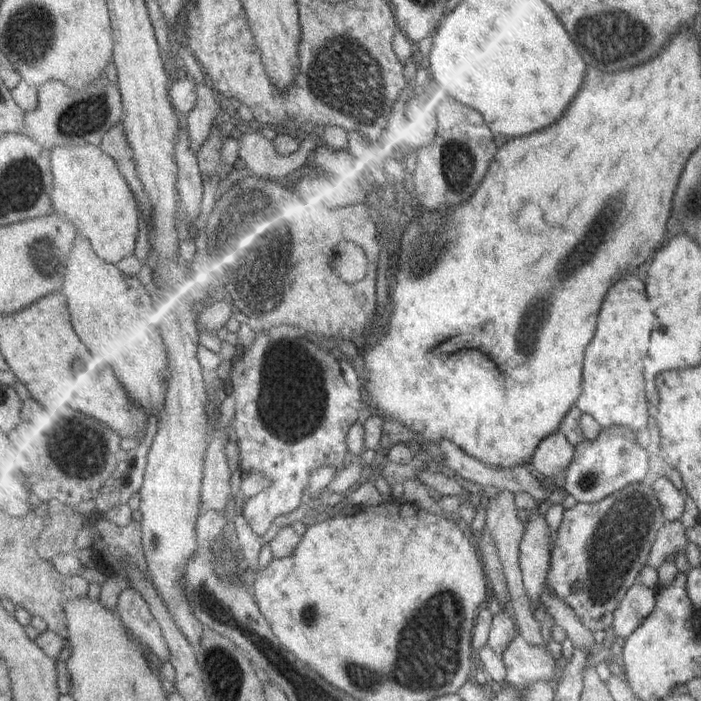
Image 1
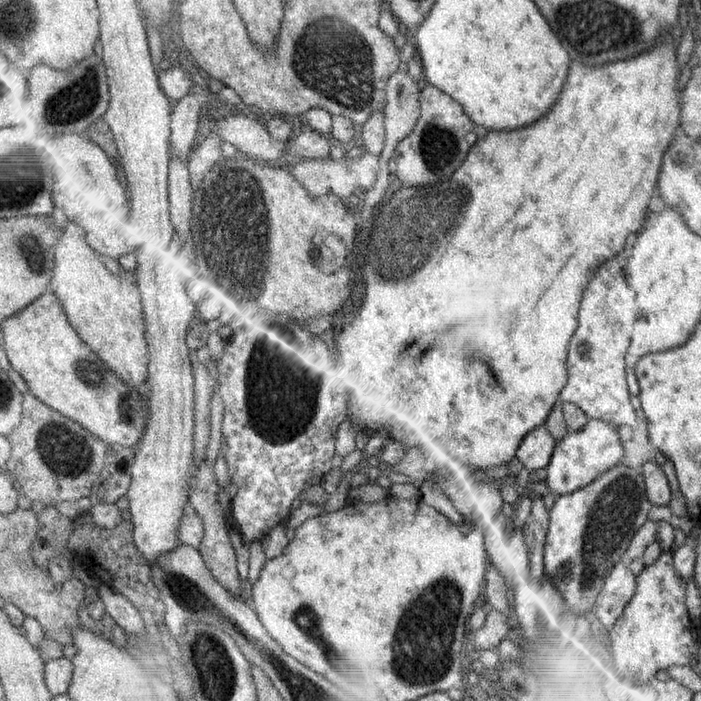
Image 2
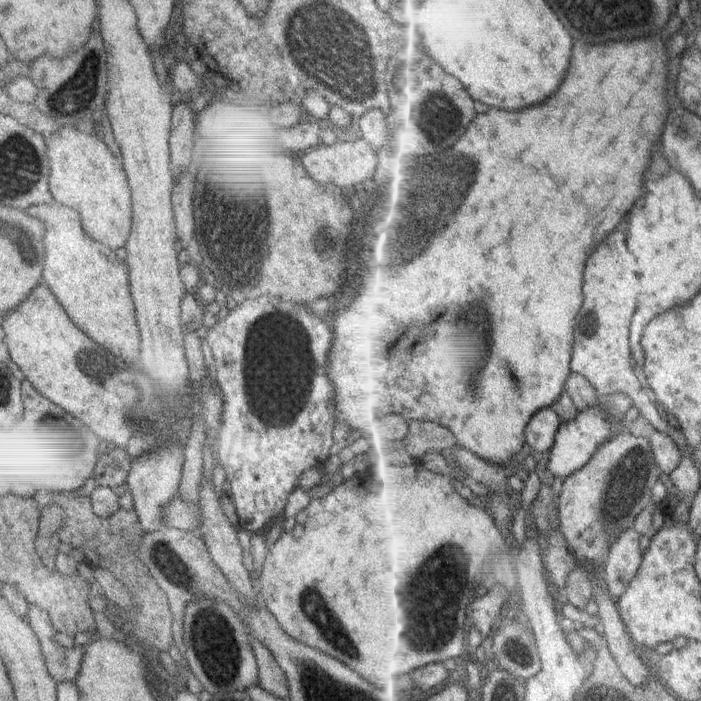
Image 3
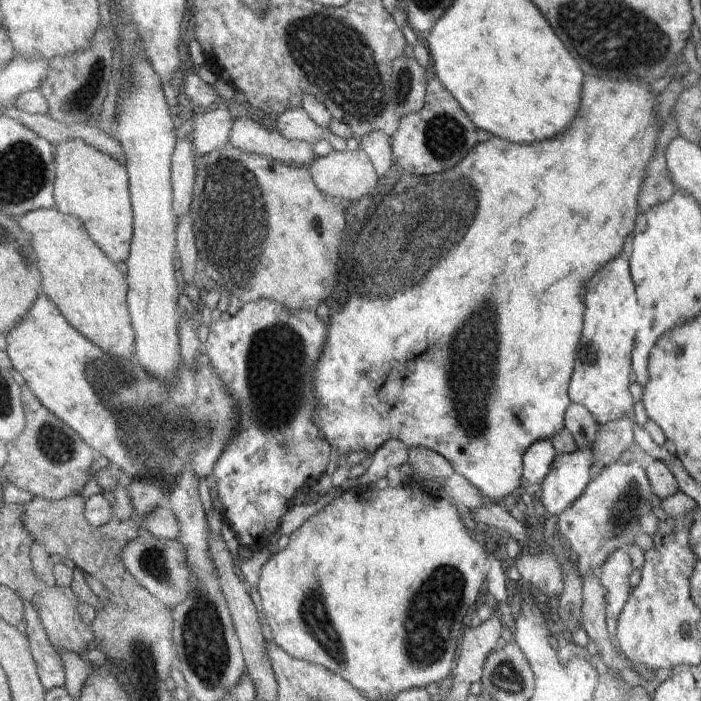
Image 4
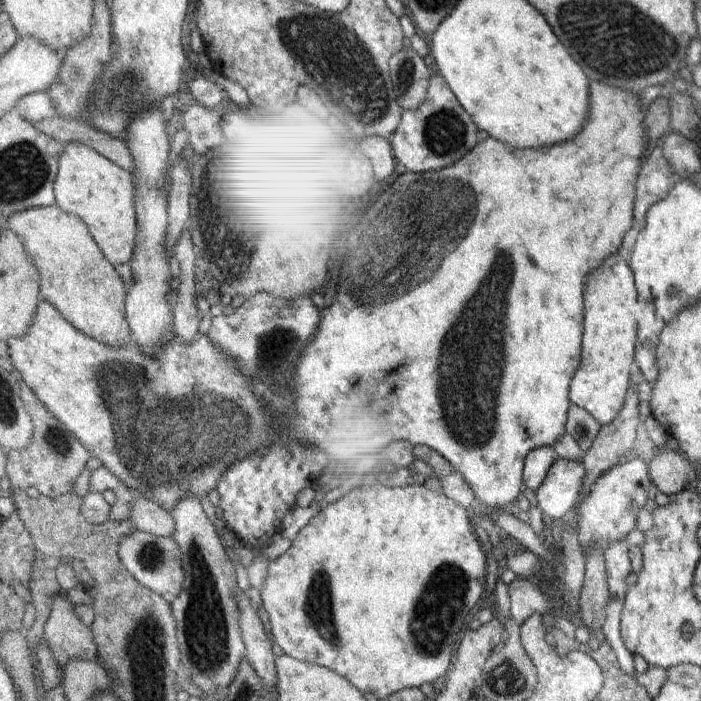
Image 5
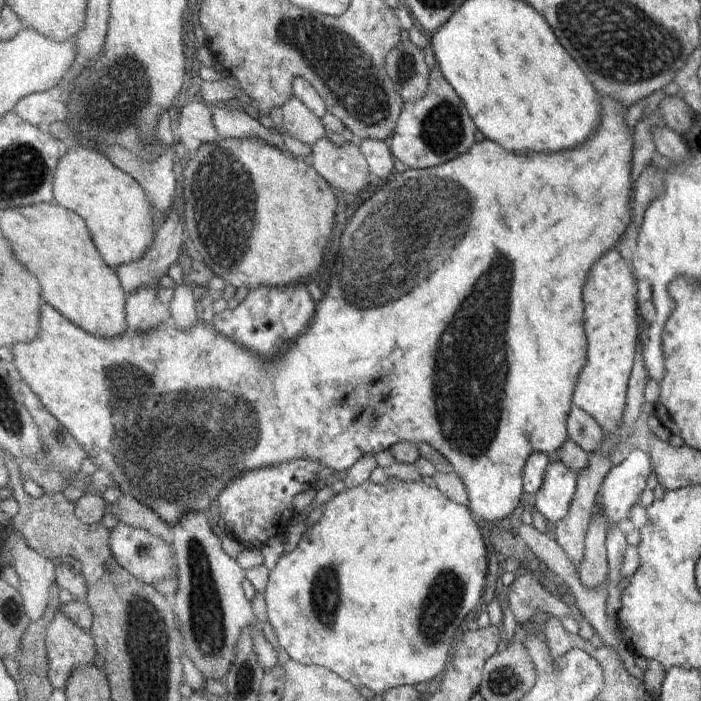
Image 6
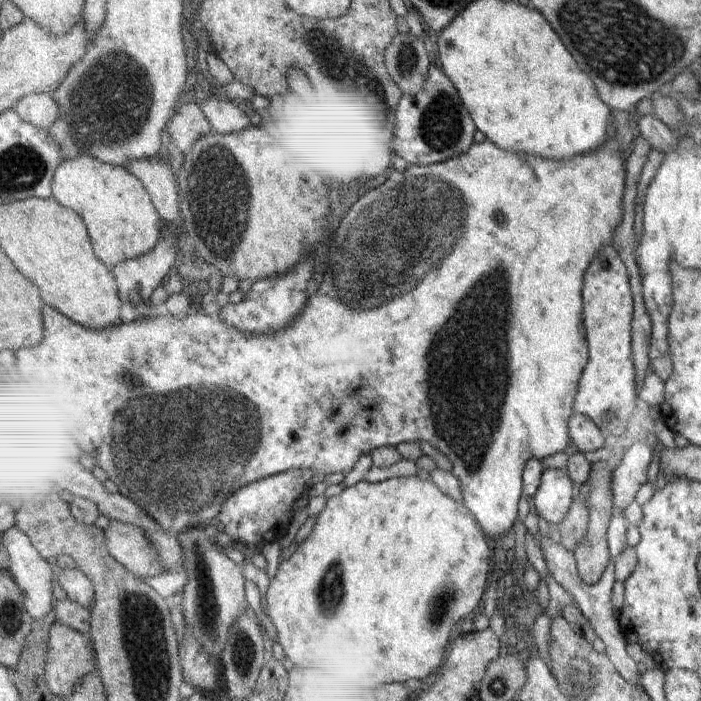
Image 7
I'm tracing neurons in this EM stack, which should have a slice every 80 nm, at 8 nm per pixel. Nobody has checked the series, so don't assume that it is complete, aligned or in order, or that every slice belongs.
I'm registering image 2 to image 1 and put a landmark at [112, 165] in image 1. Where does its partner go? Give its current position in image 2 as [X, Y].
[100, 153]

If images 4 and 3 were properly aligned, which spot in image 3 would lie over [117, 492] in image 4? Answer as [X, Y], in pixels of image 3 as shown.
[121, 483]

